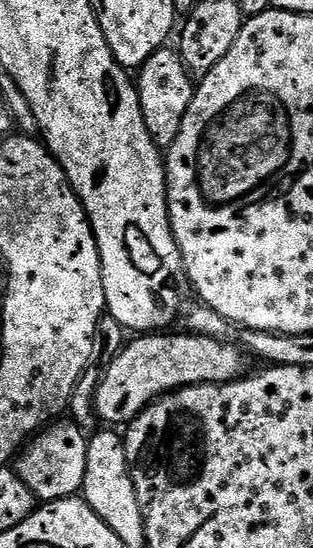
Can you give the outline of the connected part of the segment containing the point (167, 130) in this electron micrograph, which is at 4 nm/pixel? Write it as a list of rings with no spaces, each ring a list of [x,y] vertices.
[[[164,47],[149,55],[149,59],[137,71],[137,88],[145,127],[160,150],[166,151],[177,139],[181,123],[189,111],[189,103],[196,91],[193,78],[178,52],[174,48]]]

